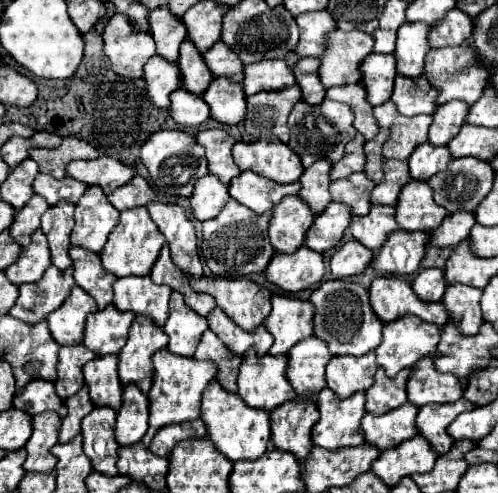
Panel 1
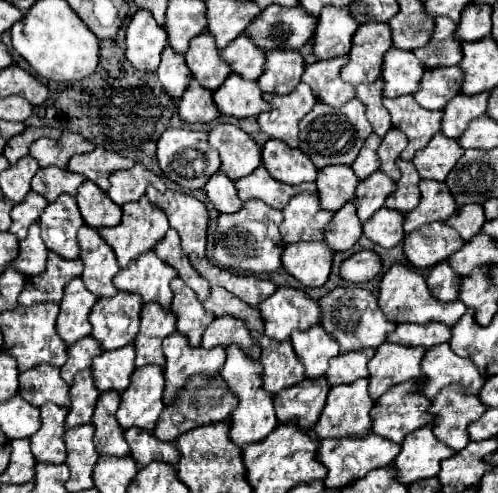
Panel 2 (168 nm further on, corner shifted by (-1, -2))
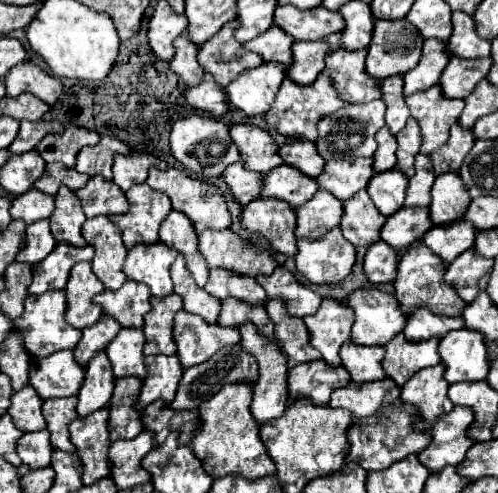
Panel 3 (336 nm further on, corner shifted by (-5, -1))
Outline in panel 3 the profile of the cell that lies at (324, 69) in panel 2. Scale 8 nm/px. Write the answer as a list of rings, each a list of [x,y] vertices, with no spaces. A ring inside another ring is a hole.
[[[337,49],[327,57],[323,75],[329,75],[335,81],[335,87],[345,101],[369,103],[373,99],[381,99],[381,79],[367,75],[365,57],[365,49]]]

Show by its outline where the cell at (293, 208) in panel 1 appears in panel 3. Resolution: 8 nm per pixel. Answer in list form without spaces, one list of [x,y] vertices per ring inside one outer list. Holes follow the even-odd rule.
[[[317,191],[313,199],[301,207],[295,209],[297,213],[297,237],[311,237],[319,239],[327,231],[339,225],[341,215],[343,215],[343,203],[335,199],[327,191]]]

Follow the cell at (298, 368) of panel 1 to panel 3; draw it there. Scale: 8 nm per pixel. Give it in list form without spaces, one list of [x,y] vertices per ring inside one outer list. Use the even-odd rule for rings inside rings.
[[[333,297],[323,299],[319,311],[315,315],[305,317],[305,323],[311,333],[311,343],[315,349],[321,351],[327,365],[341,365],[339,349],[345,339],[351,337],[353,319],[355,315],[351,307]]]

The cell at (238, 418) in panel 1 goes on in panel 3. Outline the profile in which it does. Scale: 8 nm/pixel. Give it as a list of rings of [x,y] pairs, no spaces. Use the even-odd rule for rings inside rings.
[[[243,323],[241,325],[241,347],[245,351],[249,351],[249,355],[257,357],[259,361],[259,379],[255,383],[253,389],[253,403],[251,403],[251,411],[253,417],[259,423],[267,423],[269,419],[277,419],[283,415],[285,407],[287,407],[287,399],[289,399],[289,389],[287,389],[287,357],[281,351],[281,347],[277,347],[277,339],[275,337],[265,337],[257,331],[257,327],[253,323]]]

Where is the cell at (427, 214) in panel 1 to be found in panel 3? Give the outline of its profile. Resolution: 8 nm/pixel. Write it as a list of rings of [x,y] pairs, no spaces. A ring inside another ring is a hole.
[[[457,173],[439,175],[435,179],[431,195],[433,195],[433,201],[429,209],[431,209],[431,219],[435,225],[461,219],[471,203],[469,191],[465,183],[457,177]]]

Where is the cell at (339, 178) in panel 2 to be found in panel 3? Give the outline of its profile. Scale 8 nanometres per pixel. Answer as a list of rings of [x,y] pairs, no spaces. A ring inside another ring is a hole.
[[[357,157],[353,161],[349,159],[333,159],[333,161],[327,161],[325,165],[325,171],[317,177],[317,183],[321,189],[333,193],[339,201],[345,201],[349,197],[353,197],[357,191],[365,189],[373,177],[373,159],[371,157]]]

